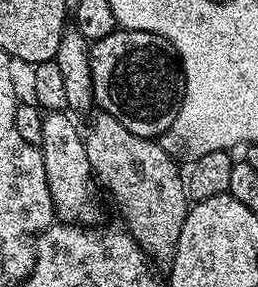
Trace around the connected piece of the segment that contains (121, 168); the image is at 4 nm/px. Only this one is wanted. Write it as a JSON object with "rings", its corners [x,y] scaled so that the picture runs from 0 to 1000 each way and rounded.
{"rings":[[[372,387],[353,411],[322,491],[372,631],[415,652],[461,721],[473,791],[539,847],[589,923],[659,937],[733,721],[698,575],[678,575],[674,551],[616,505],[628,498],[516,467],[516,453],[484,453],[484,439],[415,390]]]}

